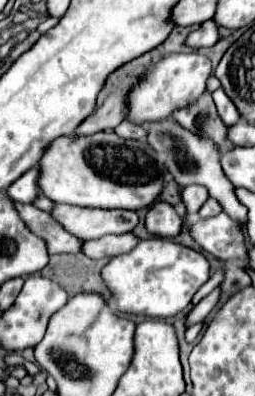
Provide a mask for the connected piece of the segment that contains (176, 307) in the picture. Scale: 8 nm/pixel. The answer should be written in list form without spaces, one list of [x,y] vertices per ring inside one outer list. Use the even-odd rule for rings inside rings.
[[[149,238],[149,240],[141,240],[131,252],[113,256],[107,262],[107,266],[103,266],[101,278],[103,278],[105,286],[109,288],[111,296],[115,298],[119,312],[147,316],[147,318],[169,318],[169,316],[175,316],[181,310],[185,310],[189,306],[193,294],[199,290],[199,286],[207,282],[207,278],[209,278],[209,262],[197,250],[175,244],[175,242],[167,240],[167,238]]]

